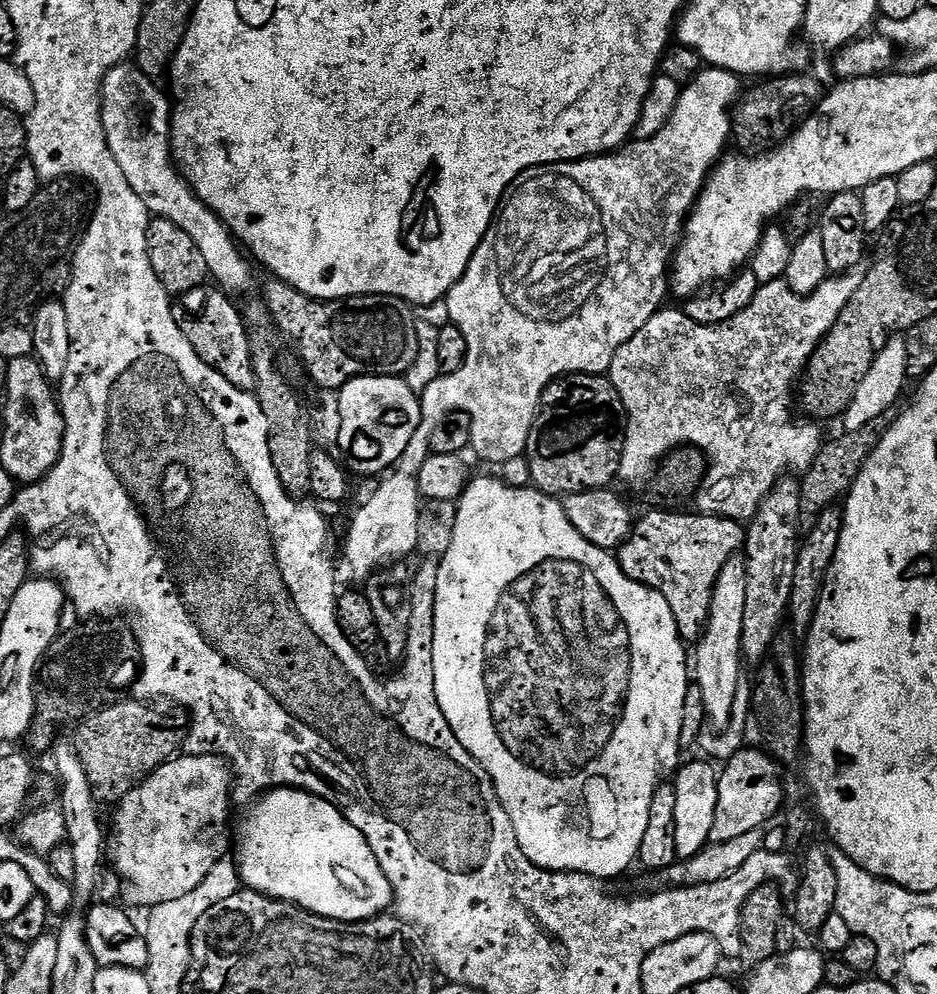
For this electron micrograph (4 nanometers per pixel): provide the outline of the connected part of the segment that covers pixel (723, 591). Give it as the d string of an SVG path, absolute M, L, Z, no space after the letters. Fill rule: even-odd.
M734 558L722 566L718 582L714 586L714 598L710 602L708 626L695 645L694 684L702 690L702 702L706 706L707 723L713 729L727 729L731 722L735 694L742 679L742 614L746 614L746 566L743 559Z

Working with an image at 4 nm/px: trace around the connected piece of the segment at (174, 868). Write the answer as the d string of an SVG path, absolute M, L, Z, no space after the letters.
M177 754L168 760L158 770L154 770L146 777L144 781L134 790L130 790L124 796L121 796L116 808L116 821L110 824L110 856L116 863L116 872L122 879L128 883L128 900L132 904L141 904L144 910L156 908L162 902L174 902L174 898L184 897L214 870L214 866L219 860L225 859L228 852L228 799L234 796L234 776L230 771L229 765L218 756L190 756L187 754Z

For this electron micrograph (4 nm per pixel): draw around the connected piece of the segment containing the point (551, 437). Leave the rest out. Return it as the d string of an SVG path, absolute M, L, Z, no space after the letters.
M607 375L561 376L555 380L540 400L534 426L528 435L528 451L532 484L548 496L563 498L572 492L590 491L592 488L607 489L620 475L620 459L624 449L624 407L618 390Z

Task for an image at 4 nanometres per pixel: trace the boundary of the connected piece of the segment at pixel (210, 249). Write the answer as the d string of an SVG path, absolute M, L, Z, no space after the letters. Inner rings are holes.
M132 62L111 68L104 75L104 83L100 86L100 121L106 130L110 154L114 154L122 174L126 174L126 182L130 182L133 197L141 200L155 219L174 222L178 230L190 234L194 246L198 246L202 253L208 276L216 279L213 280L215 287L233 298L239 298L252 288L253 265L246 259L241 245L220 221L218 214L211 212L194 195L176 169L172 158L170 104L164 101L163 94L152 84L155 84L153 77L146 75Z

